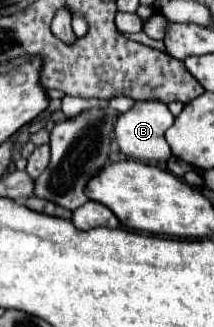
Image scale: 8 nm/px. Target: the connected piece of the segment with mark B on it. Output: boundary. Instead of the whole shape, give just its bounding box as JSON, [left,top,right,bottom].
[115,100,173,162]

